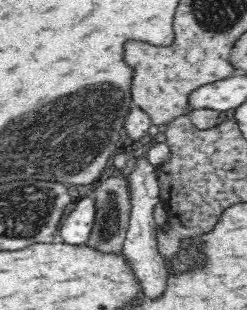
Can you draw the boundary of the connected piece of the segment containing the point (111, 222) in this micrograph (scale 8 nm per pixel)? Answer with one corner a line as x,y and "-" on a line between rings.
121,175
100,181
92,192
96,215
87,246
102,253
120,253
131,212
127,179

